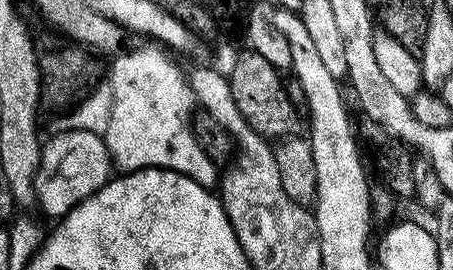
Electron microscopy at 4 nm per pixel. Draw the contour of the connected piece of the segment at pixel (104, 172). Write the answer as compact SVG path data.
M67 131L52 134L49 139L51 140L42 144L40 163L36 169L35 197L38 206L43 206L44 213L52 215L52 220L58 221L106 185L108 179L112 178L113 164L102 135Z

